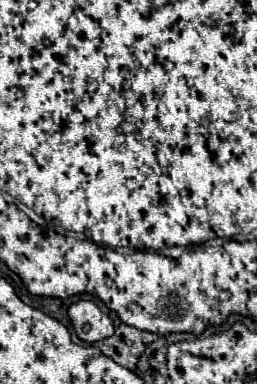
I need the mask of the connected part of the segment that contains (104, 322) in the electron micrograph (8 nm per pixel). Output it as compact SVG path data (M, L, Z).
M93 301L73 303L69 307L69 317L81 341L95 343L95 341L101 341L113 335L111 319Z

